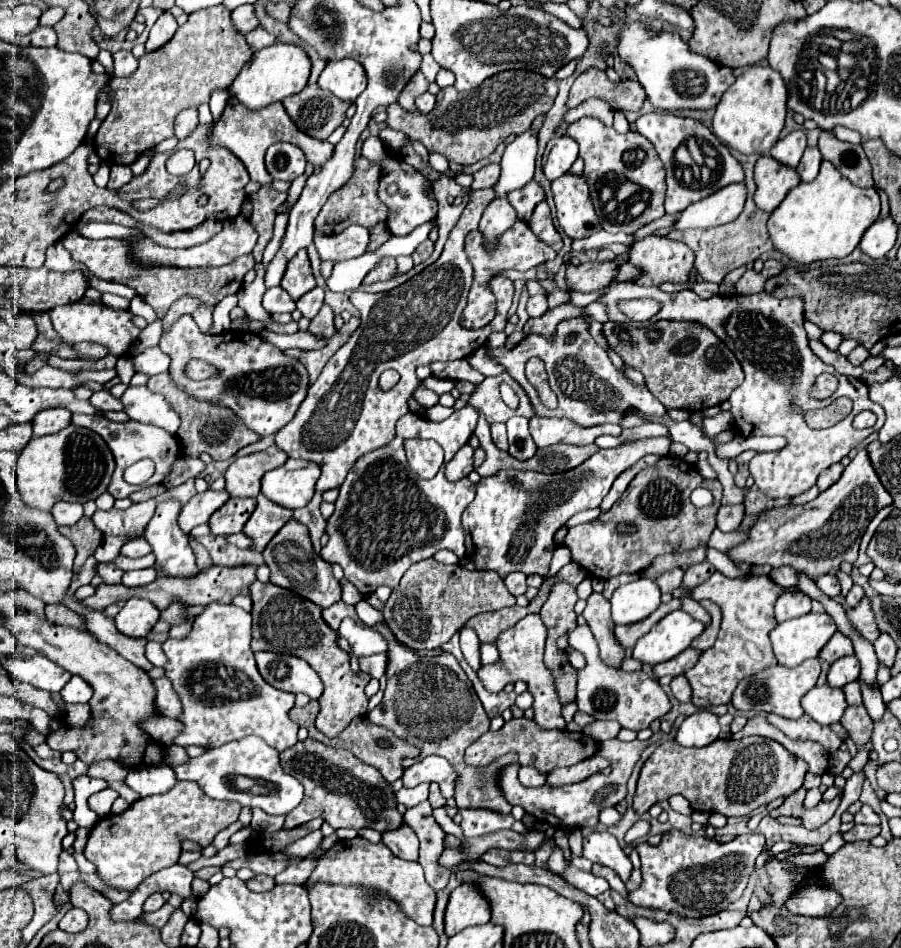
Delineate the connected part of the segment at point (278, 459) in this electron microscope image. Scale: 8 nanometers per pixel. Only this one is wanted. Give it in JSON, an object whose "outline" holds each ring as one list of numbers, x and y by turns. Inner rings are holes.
{"outline":[[276,444,262,452,236,458,226,470,226,490,230,496,258,496,262,476,288,460,286,452]]}

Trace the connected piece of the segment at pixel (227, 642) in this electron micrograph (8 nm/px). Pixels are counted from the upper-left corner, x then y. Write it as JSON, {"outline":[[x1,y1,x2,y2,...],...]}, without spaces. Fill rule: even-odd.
{"outline":[[208,604,200,612,192,630,184,640,168,638,162,644,168,664,164,666,166,678,176,688,182,702,178,716,184,726,174,744,218,748,230,740,244,736,260,736,278,752,298,742,298,724,290,720,288,712,294,706,294,694,272,688,258,672,254,652,250,650,252,640,252,616,250,612,232,604]]}

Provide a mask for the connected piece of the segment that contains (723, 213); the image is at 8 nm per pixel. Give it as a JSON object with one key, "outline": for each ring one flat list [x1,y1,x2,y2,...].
{"outline":[[732,184,728,188,716,190,712,196,690,204,680,220,670,227,656,230,653,235,665,236,673,229,684,230,689,228,712,228,720,224,728,224,740,216,746,202,746,184]]}

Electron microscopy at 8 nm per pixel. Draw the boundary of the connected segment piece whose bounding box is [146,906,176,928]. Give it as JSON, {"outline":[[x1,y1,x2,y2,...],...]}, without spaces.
{"outline":[[172,906,160,908,160,910,152,912,152,914,146,914,146,920,148,920,154,928,162,928,162,926,168,922,168,918,170,918,170,914,172,914,174,910,176,910,176,908,172,908]]}

